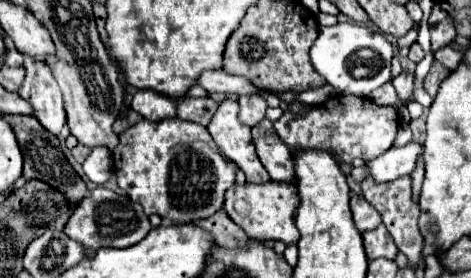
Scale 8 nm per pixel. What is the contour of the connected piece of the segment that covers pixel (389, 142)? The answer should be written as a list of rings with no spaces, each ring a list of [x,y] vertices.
[[[334,96],[328,98],[328,102],[310,108],[302,118],[294,118],[294,112],[298,108],[300,104],[290,104],[290,110],[284,112],[278,122],[274,122],[274,128],[282,142],[286,142],[290,150],[294,150],[296,146],[304,146],[332,152],[338,158],[344,174],[350,172],[354,158],[370,160],[394,146],[398,112],[392,106],[378,106],[372,100],[358,96]]]

